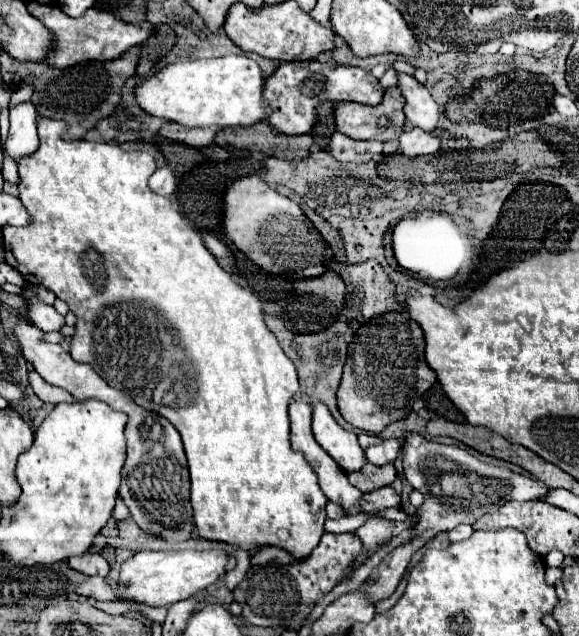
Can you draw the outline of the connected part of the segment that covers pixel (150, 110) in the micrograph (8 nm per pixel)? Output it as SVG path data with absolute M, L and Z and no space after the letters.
M244 55L218 59L194 59L166 65L134 87L134 97L148 115L180 123L184 127L234 127L254 125L268 119L270 105L262 97L264 77L260 67Z

